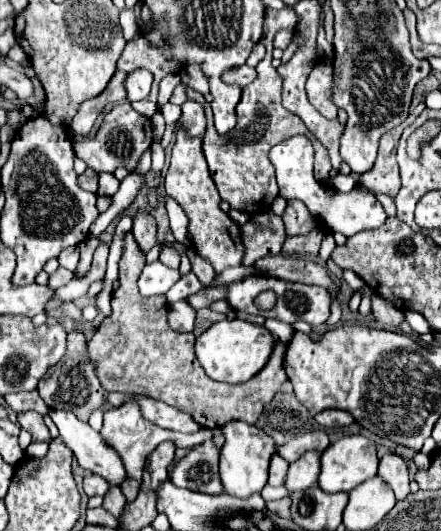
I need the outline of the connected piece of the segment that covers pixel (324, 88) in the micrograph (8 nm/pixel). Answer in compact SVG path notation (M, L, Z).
M328 61L316 65L306 83L310 103L324 117L336 117L338 113L338 107L332 103L332 81L334 81L334 71L332 71L332 63Z

